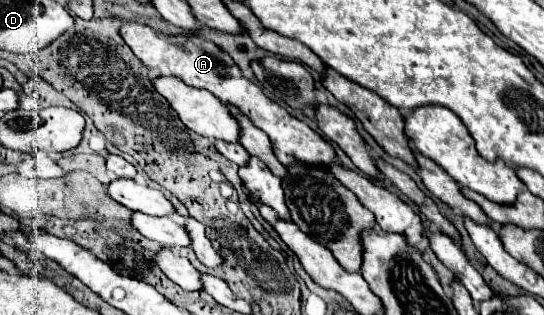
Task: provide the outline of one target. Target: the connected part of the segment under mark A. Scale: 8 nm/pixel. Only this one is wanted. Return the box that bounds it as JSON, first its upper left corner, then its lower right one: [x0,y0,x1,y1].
[119,22,337,166]

